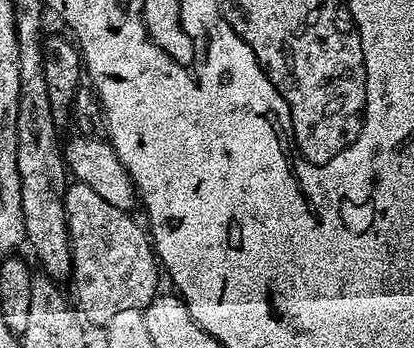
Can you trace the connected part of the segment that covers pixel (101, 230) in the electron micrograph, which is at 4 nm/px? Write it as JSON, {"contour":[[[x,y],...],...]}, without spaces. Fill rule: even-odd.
{"contour":[[[79,182],[69,183],[64,192],[64,209],[72,243],[72,275],[70,278],[72,282],[76,282],[74,300],[83,319],[89,325],[104,326],[107,325],[110,318],[114,318],[114,314],[122,314],[122,310],[147,308],[150,301],[158,294],[159,288],[156,287],[160,284],[162,272],[158,267],[149,233],[145,231],[142,224],[142,229],[140,229],[139,222],[131,220],[128,212],[118,210],[118,206],[110,206],[110,202],[106,202],[106,198],[94,194],[94,190],[90,190],[90,186]]]}

